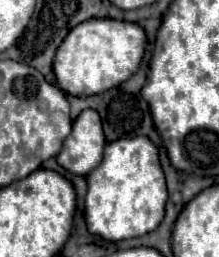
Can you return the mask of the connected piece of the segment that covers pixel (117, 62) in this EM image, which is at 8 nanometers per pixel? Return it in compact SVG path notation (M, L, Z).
M108 17L84 21L82 25L76 25L66 35L66 41L62 41L62 45L58 47L58 53L54 57L56 81L60 89L70 95L88 97L104 93L138 71L138 65L144 57L144 47L146 33L138 23Z

